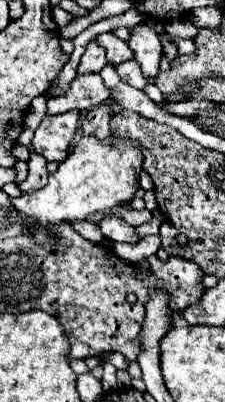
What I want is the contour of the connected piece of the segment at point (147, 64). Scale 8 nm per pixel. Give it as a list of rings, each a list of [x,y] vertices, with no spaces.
[[[138,23],[130,29],[130,49],[134,51],[134,59],[142,67],[142,75],[146,81],[154,81],[154,77],[160,73],[158,63],[162,57],[162,43],[154,29],[150,29],[146,23]]]

